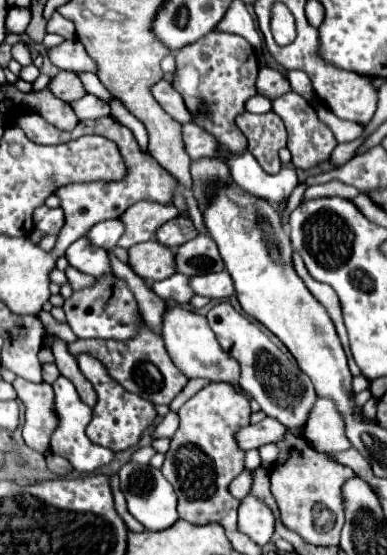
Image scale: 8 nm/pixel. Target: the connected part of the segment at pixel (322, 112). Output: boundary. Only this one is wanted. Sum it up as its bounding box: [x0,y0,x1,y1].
[315,107,363,143]

